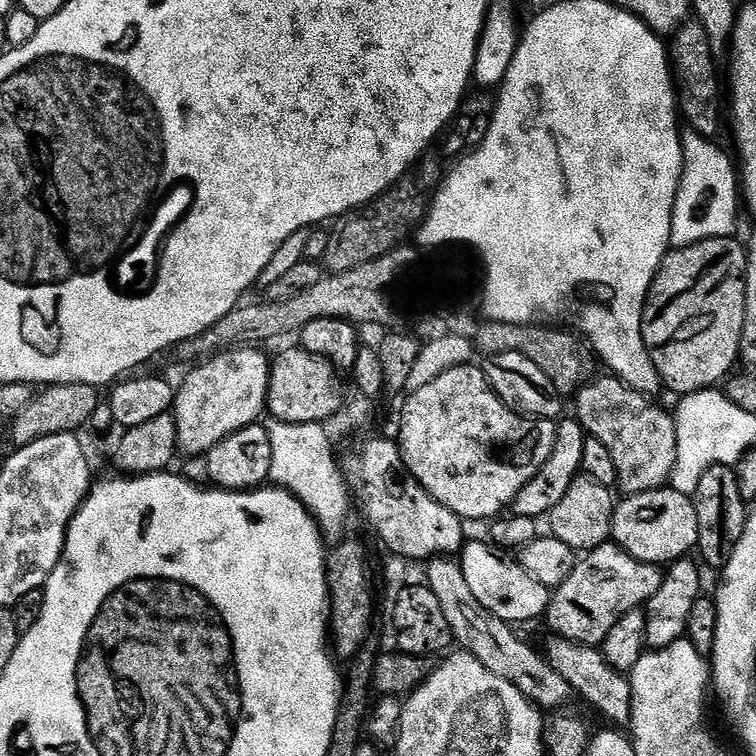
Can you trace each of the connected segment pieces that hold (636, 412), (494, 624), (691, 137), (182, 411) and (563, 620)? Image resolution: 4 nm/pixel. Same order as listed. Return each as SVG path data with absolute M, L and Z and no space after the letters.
M615 378L593 379L575 393L575 419L579 420L588 436L598 438L614 457L618 470L616 488L625 497L663 488L672 479L676 465L676 421L660 408L652 405L649 397L628 388Z
M437 556L427 561L426 568L428 588L434 590L442 611L450 621L452 639L463 651L472 653L474 658L478 658L478 662L482 662L482 666L486 666L486 670L518 686L524 697L541 710L563 709L567 705L564 703L573 699L572 687L564 681L562 674L555 672L537 649L535 652L526 641L520 640L519 634L512 629L515 627L509 621L500 620L487 612L474 598L474 594L470 594L470 586L466 582L459 559Z
M691 130L682 136L684 142L684 169L680 175L678 194L672 215L672 244L685 248L706 238L731 236L736 224L738 204L738 168L711 139Z
M237 346L197 363L192 372L176 388L176 399L171 415L177 424L177 449L185 457L204 456L214 445L230 434L257 423L265 415L268 399L268 375L272 369L269 357L260 353L256 346Z
M613 542L598 546L577 559L570 578L551 593L546 613L549 633L570 642L603 645L606 634L614 630L622 614L644 608L663 585L664 572L657 565L636 560Z

